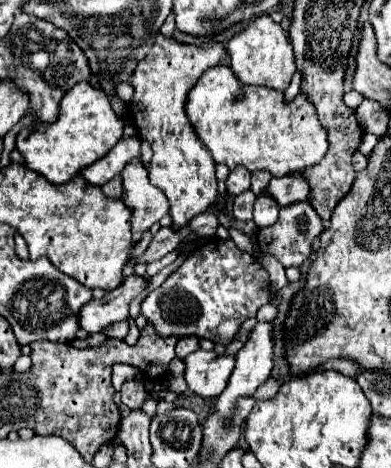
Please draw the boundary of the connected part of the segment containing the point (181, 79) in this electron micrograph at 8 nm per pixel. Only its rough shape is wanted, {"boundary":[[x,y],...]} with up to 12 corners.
{"boundary":[[156,34],[128,112],[152,144],[150,182],[184,226],[218,198],[214,160],[184,104],[224,62]]}

